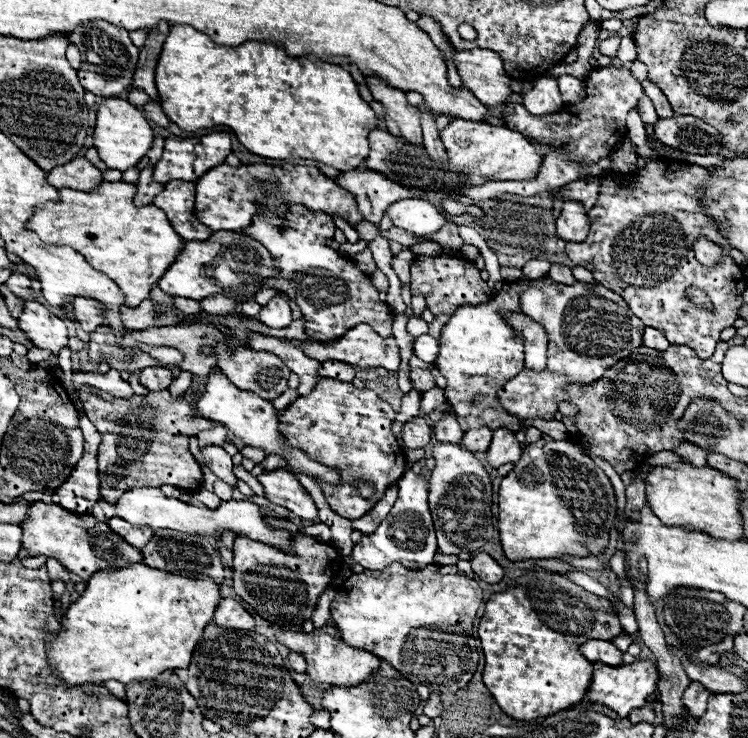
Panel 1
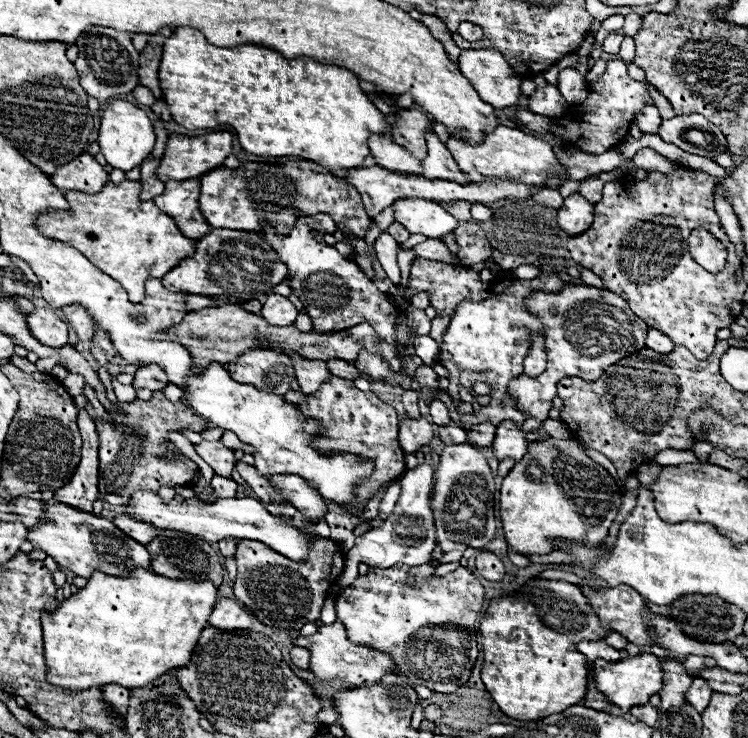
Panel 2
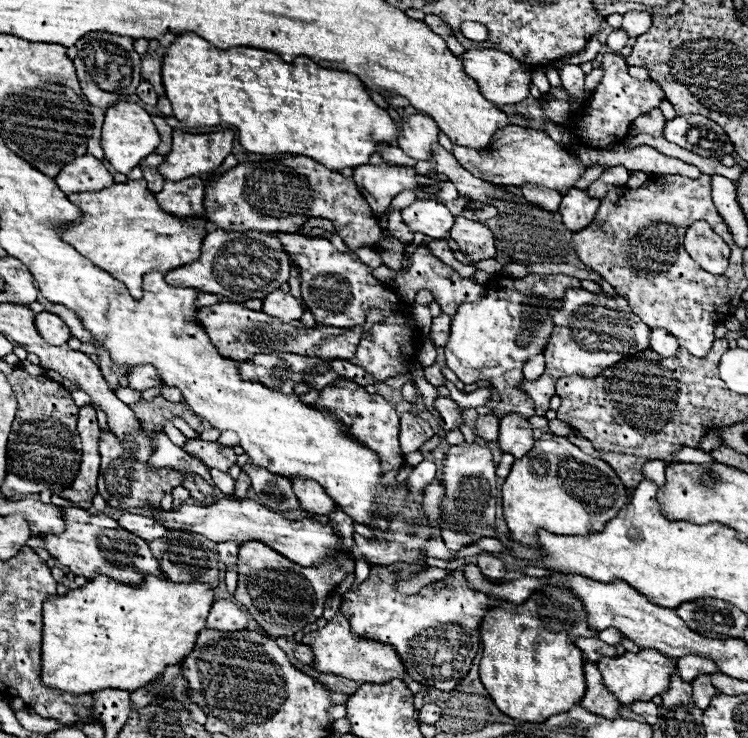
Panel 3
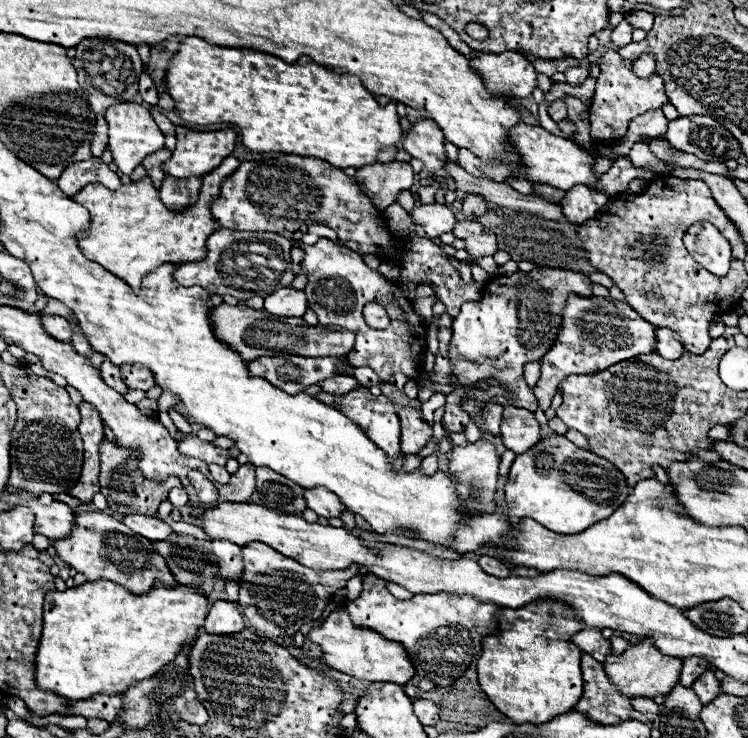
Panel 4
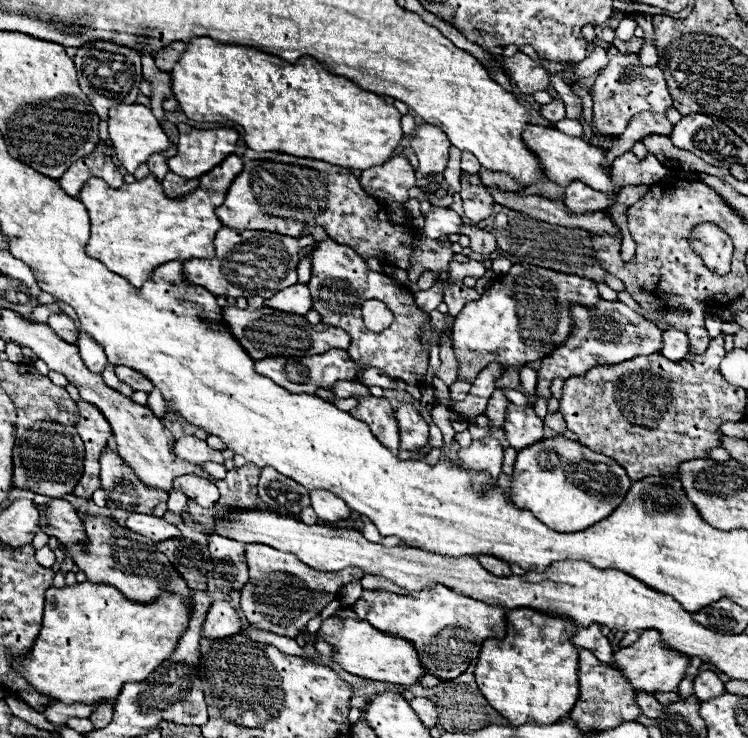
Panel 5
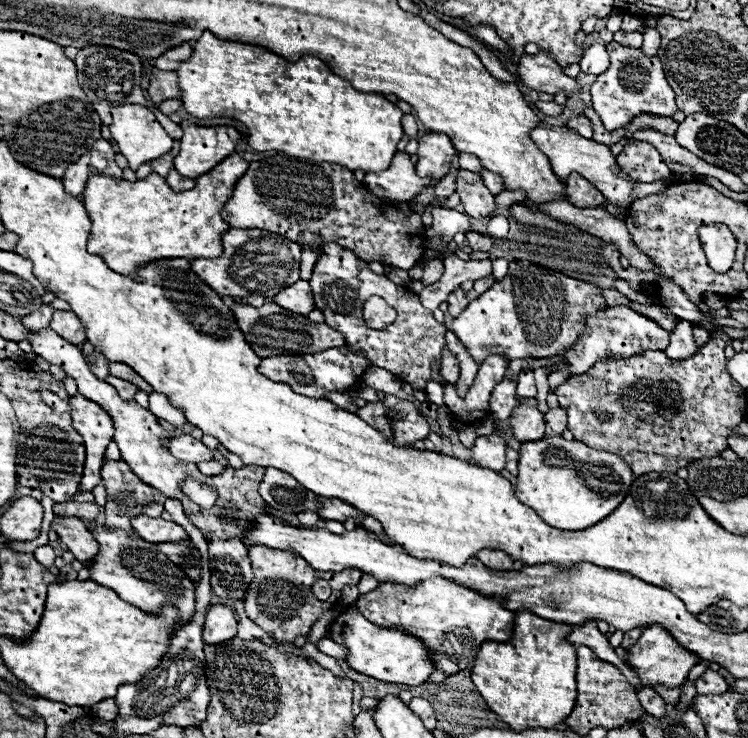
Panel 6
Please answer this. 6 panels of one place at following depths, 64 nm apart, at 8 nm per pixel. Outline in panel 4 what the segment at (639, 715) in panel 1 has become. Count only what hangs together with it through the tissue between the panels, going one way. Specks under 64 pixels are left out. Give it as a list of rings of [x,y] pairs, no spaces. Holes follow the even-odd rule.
[[[634,698],[632,706],[634,706],[634,710],[642,712],[650,722],[654,722],[658,718],[658,704],[652,698]]]

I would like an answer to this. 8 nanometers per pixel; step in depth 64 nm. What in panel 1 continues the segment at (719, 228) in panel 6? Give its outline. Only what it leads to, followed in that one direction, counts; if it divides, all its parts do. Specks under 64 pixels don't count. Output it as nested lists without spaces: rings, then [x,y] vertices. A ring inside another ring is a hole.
[[[700,238],[700,242],[694,244],[694,254],[704,266],[714,266],[714,264],[720,262],[722,250],[718,246],[714,246],[712,242],[706,242],[706,240]]]

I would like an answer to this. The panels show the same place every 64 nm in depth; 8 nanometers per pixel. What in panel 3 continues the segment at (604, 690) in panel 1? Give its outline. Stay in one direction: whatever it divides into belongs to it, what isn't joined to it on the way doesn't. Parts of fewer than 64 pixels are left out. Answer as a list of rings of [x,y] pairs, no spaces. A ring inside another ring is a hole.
[[[640,650],[638,654],[628,652],[628,654],[618,656],[618,658],[602,656],[596,664],[598,664],[598,670],[602,674],[604,686],[624,706],[634,704],[636,700],[652,700],[654,696],[666,692],[668,682],[670,682],[670,674],[676,670],[676,664],[668,658],[664,658],[662,654],[658,654],[656,650]]]

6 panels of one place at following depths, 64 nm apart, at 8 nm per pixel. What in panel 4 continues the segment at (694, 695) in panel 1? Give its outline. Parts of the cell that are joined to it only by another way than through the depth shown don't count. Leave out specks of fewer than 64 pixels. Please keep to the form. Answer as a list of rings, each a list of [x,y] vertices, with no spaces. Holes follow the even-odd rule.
[[[704,672],[704,674],[692,684],[692,690],[696,692],[698,700],[700,700],[704,706],[706,706],[710,700],[714,700],[714,698],[720,694],[720,690],[718,690],[718,680],[716,680],[714,672]]]

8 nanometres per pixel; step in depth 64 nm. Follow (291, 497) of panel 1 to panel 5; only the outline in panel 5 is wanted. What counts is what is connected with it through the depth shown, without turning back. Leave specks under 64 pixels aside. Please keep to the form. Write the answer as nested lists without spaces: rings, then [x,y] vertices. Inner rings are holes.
[[[312,490],[310,502],[312,502],[312,508],[318,514],[318,518],[326,518],[330,522],[344,520],[352,514],[352,510],[346,506],[346,502],[342,502],[342,498],[338,498],[336,494],[330,494],[326,490]]]

